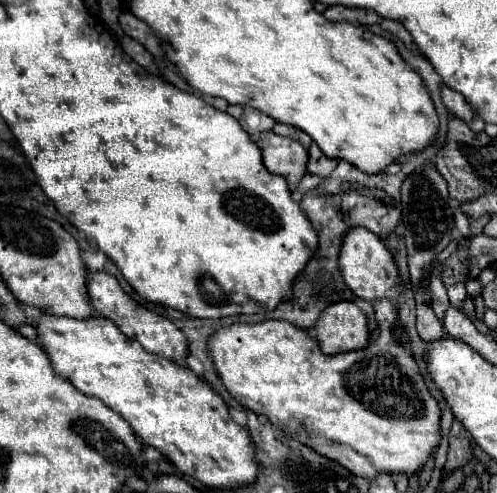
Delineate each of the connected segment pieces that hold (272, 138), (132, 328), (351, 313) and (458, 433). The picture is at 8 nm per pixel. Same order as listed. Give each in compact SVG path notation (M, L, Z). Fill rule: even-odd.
M268 131L260 133L256 145L262 151L264 167L270 173L282 175L288 181L288 185L298 185L300 177L306 173L308 161L308 151L298 141Z
M106 271L88 273L86 287L88 287L88 299L94 307L94 311L106 319L112 319L126 337L136 339L148 353L154 353L154 355L160 355L160 357L172 359L172 361L184 361L188 351L186 351L186 337L182 335L182 331L174 323L170 323L166 317L156 315L156 313L148 311L146 307L138 305L130 295L124 293L124 289L120 287L120 283L114 275L110 275Z
M350 301L328 305L314 325L320 351L326 355L364 349L368 345L368 323L364 313Z
M454 421L452 431L450 431L450 449L448 449L448 461L446 461L444 475L448 475L450 471L454 471L458 465L462 465L464 461L468 461L470 457L472 457L472 451L470 451L468 435L464 433L462 425L458 421Z

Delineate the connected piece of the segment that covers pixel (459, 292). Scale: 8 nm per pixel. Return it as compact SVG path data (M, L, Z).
M464 285L448 287L448 297L450 297L452 307L460 307L460 303L466 299L466 287Z

